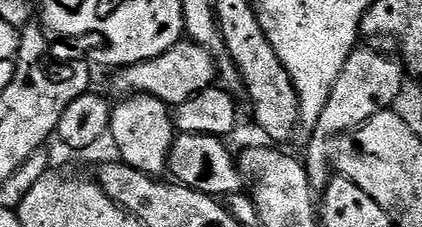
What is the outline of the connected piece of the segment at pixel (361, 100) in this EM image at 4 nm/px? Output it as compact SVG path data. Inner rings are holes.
M357 46L346 58L346 66L338 74L338 82L334 82L334 90L330 90L330 102L326 102L326 110L322 110L322 118L318 118L318 126L314 126L307 137L308 160L306 167L310 186L314 190L323 190L332 181L334 175L334 145L340 137L361 128L374 114L389 111L392 104L400 96L404 88L406 69L395 55L387 56L384 52L375 52L372 48Z

